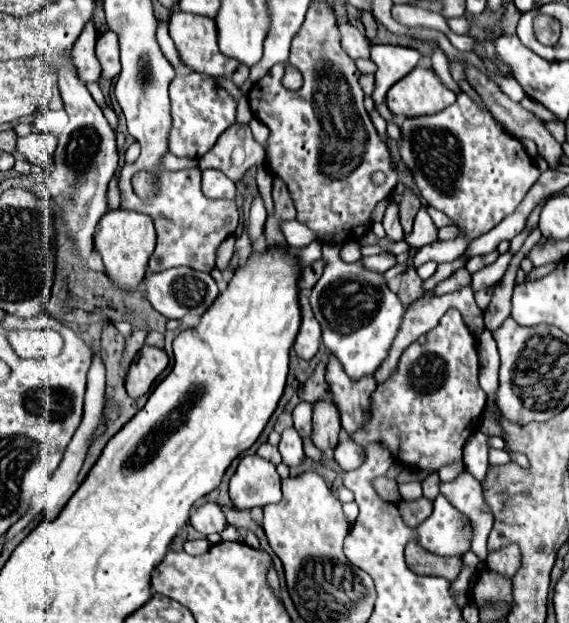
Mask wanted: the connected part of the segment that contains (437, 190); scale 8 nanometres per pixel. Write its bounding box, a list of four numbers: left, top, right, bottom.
[399,92,541,266]

